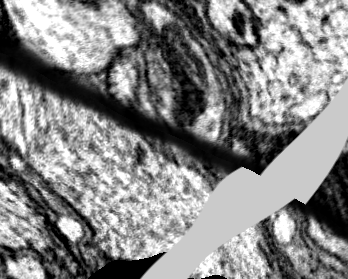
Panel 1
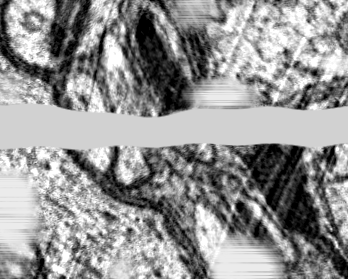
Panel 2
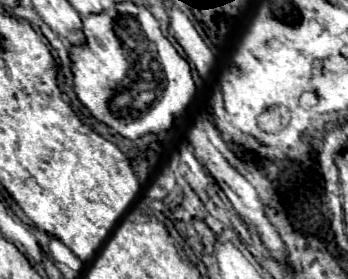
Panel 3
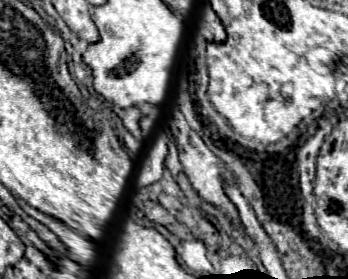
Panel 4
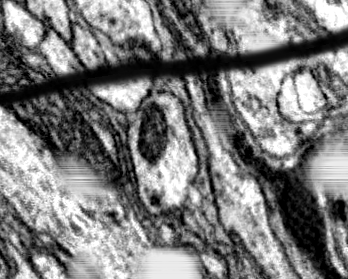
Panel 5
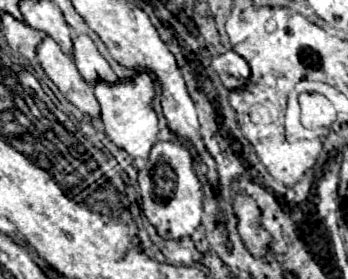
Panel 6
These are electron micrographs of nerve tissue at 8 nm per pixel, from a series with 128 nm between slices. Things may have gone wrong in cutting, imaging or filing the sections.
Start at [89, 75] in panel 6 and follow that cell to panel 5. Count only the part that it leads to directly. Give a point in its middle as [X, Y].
[84, 43]

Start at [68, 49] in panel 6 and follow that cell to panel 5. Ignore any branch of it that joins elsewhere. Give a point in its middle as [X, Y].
[46, 0]

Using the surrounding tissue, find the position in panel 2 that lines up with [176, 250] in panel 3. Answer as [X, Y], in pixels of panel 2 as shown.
[168, 239]

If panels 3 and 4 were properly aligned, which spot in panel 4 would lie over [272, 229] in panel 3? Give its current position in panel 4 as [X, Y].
[251, 210]

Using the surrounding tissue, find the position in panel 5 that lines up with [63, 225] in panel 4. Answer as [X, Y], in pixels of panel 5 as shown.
[44, 235]

